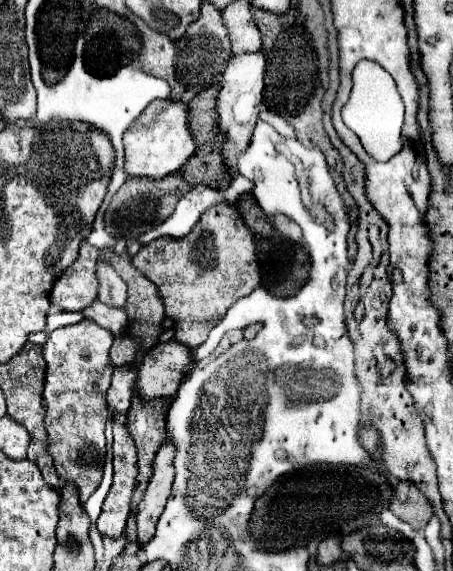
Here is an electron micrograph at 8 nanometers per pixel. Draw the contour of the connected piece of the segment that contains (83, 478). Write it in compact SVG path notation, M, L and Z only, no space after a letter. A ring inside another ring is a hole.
M90 319L52 331L44 343L44 359L48 365L44 385L48 453L54 461L58 477L76 485L80 503L88 501L100 485L104 473L104 423L108 419L106 391L114 371L108 357L112 343L114 335Z

